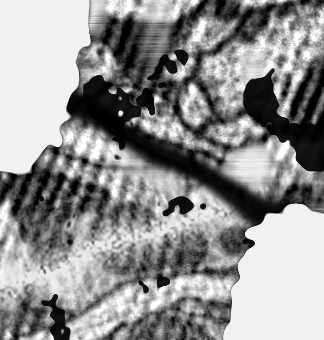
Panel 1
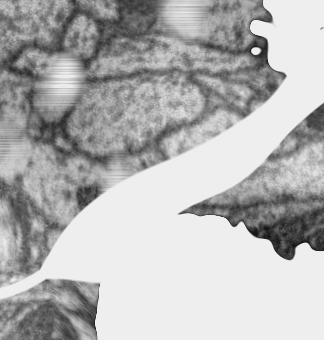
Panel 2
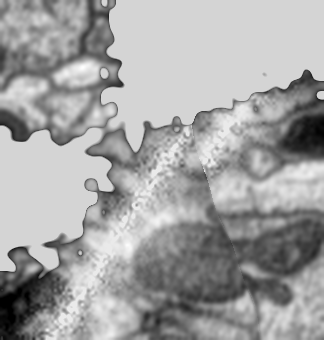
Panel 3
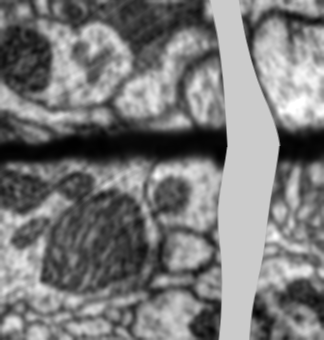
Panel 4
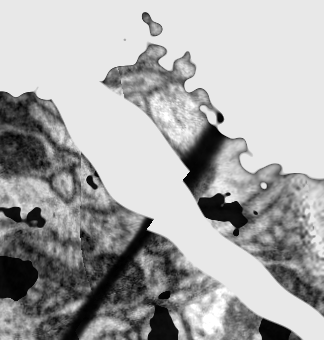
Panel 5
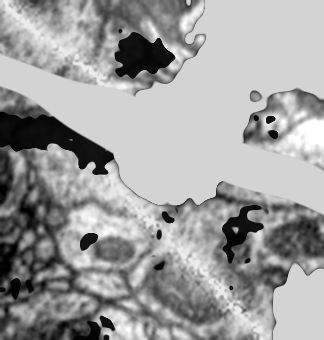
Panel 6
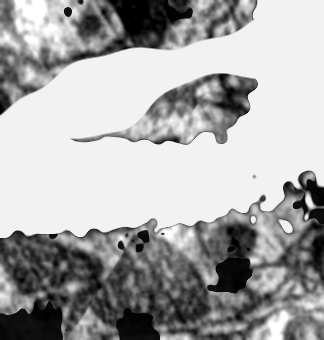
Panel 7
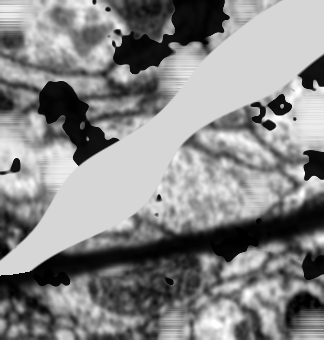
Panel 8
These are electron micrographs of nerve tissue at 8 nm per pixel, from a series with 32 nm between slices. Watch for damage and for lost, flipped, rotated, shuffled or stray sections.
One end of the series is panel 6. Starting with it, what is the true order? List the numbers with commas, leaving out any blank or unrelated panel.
6, 4, 8, 3, 5, 7, 2, 1

